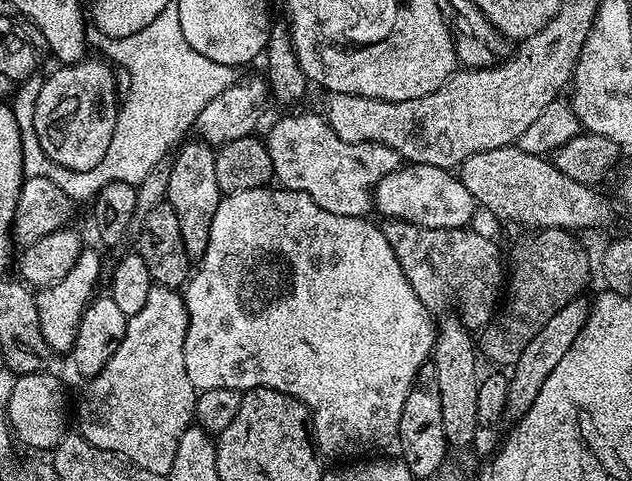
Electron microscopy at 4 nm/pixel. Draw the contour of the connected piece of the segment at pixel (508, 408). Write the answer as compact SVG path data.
M580 297L569 301L569 305L557 309L557 313L553 313L548 323L537 332L537 337L533 337L533 341L525 345L521 357L517 357L517 361L510 368L507 380L509 397L505 397L505 413L503 414L508 424L518 423L521 417L525 417L525 413L529 413L533 401L537 401L537 393L541 393L541 385L545 385L545 377L549 377L549 373L557 369L557 361L561 361L561 357L569 353L569 345L577 341L581 329L585 327L587 315L591 311L591 303L585 300L586 298Z

